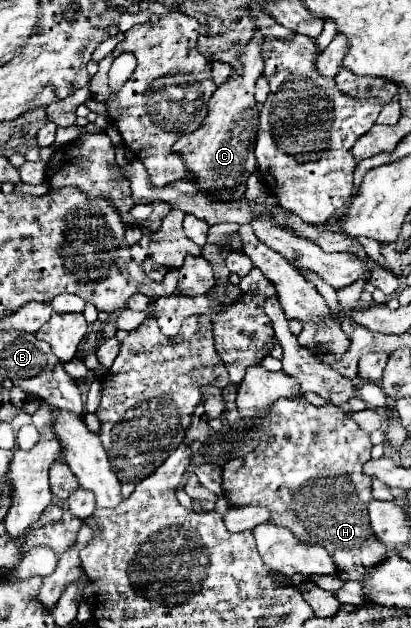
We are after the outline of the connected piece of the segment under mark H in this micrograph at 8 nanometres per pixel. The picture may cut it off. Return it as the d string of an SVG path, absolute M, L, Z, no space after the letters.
M304 397L278 399L270 415L262 421L266 433L274 435L274 441L262 441L258 447L238 459L230 459L222 467L222 489L232 507L258 505L270 511L270 523L290 529L304 545L324 547L336 563L336 575L340 579L362 581L366 567L372 567L386 555L386 547L374 541L370 521L366 519L366 503L372 499L372 477L362 473L362 465L370 459L370 435L364 433L352 419L348 419L340 407L322 405L314 407Z

